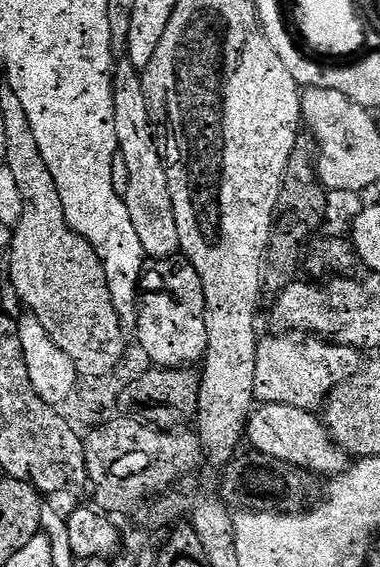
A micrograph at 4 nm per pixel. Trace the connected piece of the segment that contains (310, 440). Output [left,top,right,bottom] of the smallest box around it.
[245,400,348,476]

